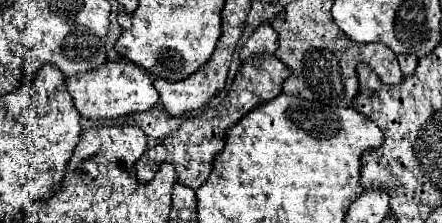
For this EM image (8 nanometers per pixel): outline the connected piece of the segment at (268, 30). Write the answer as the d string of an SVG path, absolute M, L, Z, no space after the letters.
M264 22L244 42L244 46L240 50L240 60L250 58L252 54L274 54L274 50L276 50L276 38L278 38L278 34L272 30L272 26Z

